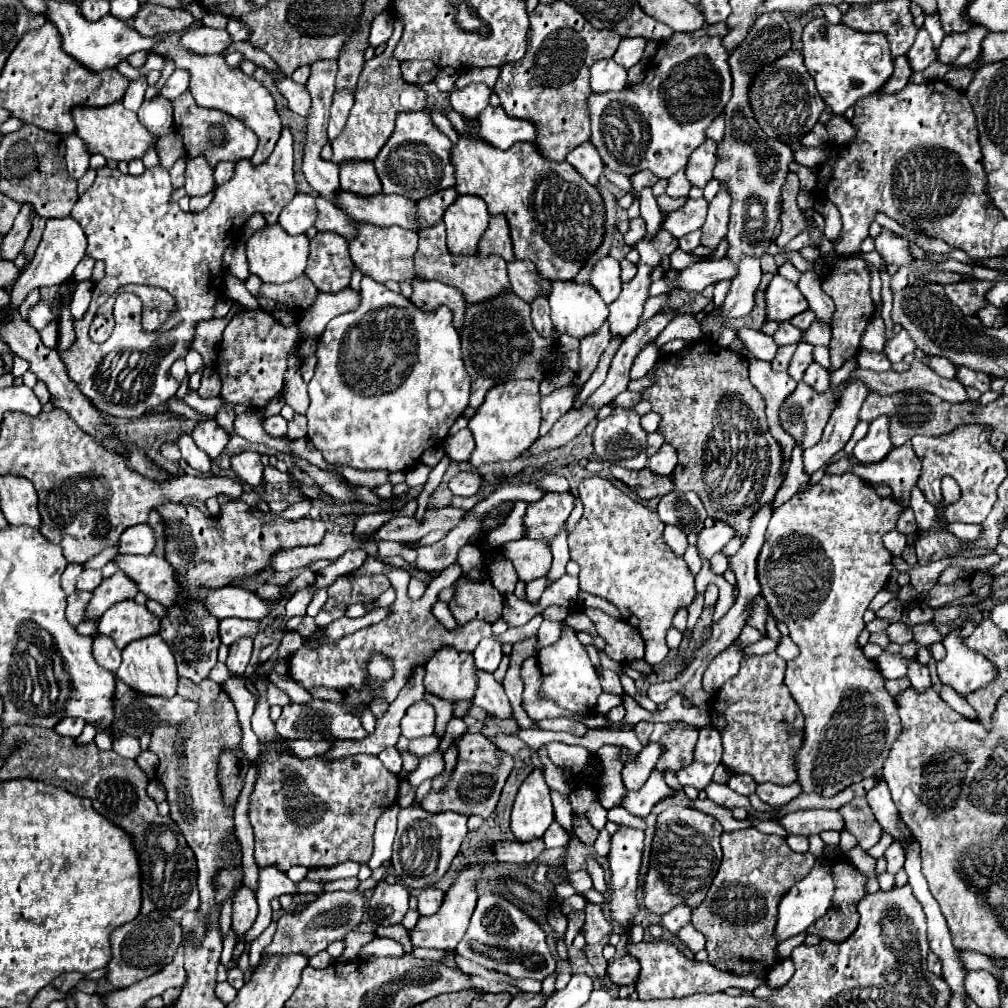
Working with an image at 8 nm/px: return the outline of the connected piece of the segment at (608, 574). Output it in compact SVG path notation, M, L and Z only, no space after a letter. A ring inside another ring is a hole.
M601 476L585 478L577 492L585 512L567 536L567 542L571 560L581 566L581 590L613 602L623 620L635 626L645 638L645 662L657 666L669 654L665 632L671 626L673 614L695 598L695 576L687 562L665 544L665 524L655 510L631 500Z

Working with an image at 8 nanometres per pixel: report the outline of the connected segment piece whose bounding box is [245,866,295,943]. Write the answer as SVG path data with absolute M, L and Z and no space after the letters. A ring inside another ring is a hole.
M275 866L259 868L259 880L257 880L259 913L252 927L245 934L246 942L255 940L270 925L273 912L270 902L281 894L295 894L295 882L291 882L287 874L277 870Z

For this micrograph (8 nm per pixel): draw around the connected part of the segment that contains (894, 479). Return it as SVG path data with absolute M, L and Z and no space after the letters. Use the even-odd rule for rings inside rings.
M907 442L903 448L893 448L879 464L869 464L869 466L859 466L859 464L851 464L845 458L829 464L827 472L845 472L845 470L853 470L855 474L867 474L867 482L873 484L887 484L893 490L893 496L901 496L903 500L903 508L909 506L909 492L917 482L919 470L921 470L921 462L915 456L911 444Z

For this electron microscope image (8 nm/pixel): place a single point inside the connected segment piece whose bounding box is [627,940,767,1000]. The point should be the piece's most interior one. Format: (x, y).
(666, 972)

